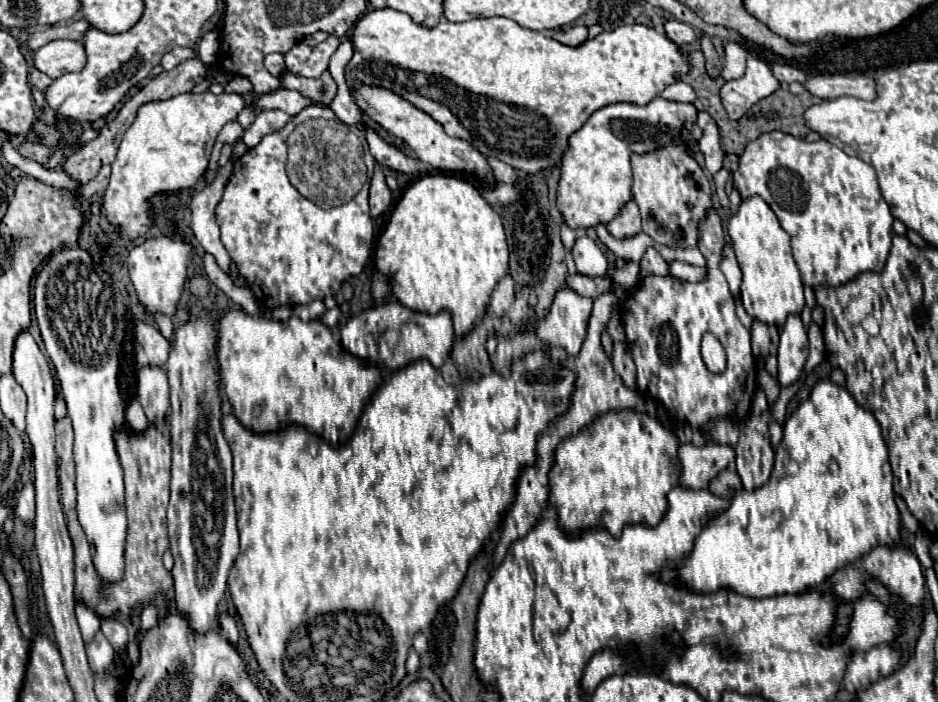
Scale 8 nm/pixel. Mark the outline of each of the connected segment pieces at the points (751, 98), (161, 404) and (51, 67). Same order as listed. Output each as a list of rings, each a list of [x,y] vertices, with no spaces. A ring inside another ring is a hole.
[[[749,59],[747,71],[741,79],[727,81],[721,89],[721,101],[731,119],[739,119],[751,105],[759,99],[769,97],[779,89],[779,81],[775,79],[771,65],[761,59]]]
[[[141,367],[137,379],[137,399],[151,423],[165,421],[169,411],[169,385],[163,367]]]
[[[51,41],[33,53],[35,67],[49,75],[51,79],[59,79],[65,73],[81,71],[87,63],[87,55],[81,41]]]

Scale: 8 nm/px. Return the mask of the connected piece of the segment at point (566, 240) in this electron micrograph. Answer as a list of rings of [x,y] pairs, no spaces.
[[[563,223],[563,227],[561,227],[561,241],[563,241],[563,245],[565,245],[567,251],[573,247],[575,239],[577,239],[577,231],[571,229],[567,223]]]

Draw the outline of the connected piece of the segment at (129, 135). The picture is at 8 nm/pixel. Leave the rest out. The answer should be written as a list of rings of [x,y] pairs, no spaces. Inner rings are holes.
[[[183,93],[167,101],[145,103],[139,109],[135,123],[125,133],[119,153],[111,163],[111,179],[103,191],[101,211],[109,223],[119,227],[121,237],[137,239],[147,233],[153,225],[155,213],[151,209],[151,199],[157,195],[173,195],[179,189],[193,187],[211,157],[215,137],[225,123],[237,121],[237,115],[247,107],[247,99],[237,93]]]

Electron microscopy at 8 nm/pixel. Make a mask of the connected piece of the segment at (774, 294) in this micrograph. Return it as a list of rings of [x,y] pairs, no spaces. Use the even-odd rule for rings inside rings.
[[[751,197],[729,219],[729,235],[743,271],[741,299],[745,311],[761,323],[783,327],[789,315],[799,315],[805,307],[803,283],[791,255],[789,233],[779,225],[777,215],[761,197]]]

